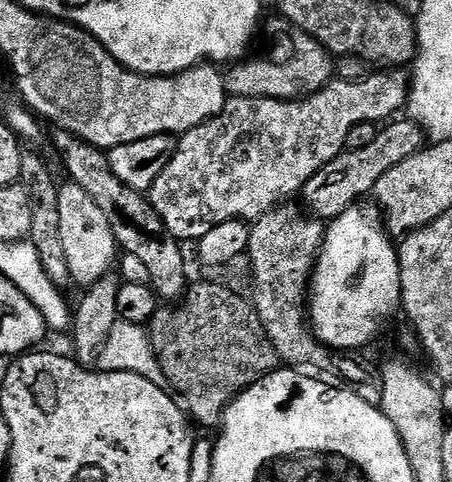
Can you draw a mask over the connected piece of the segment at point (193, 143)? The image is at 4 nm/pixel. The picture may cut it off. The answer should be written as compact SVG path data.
M390 66L385 70L371 71L356 82L331 79L319 92L302 100L230 96L219 115L179 137L172 161L168 162L150 188L150 204L160 215L168 232L179 242L197 242L221 222L256 221L268 210L287 203L297 192L299 195L320 169L328 166L332 158L347 151L346 143L352 126L381 125L397 117L410 98L411 83L411 73L405 67Z

